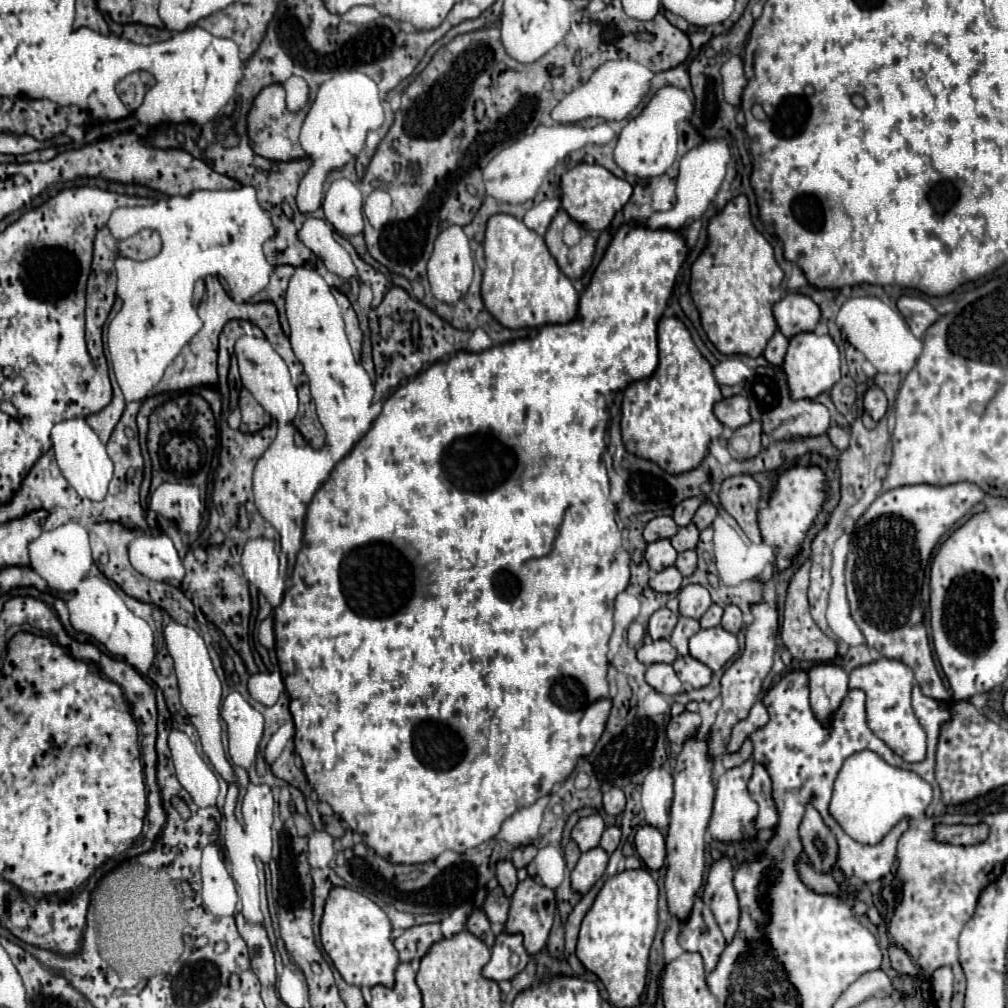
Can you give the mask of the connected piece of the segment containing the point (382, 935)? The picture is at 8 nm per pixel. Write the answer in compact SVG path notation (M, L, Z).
M333 888L331 896L327 898L323 918L319 924L321 930L321 944L329 958L333 960L335 968L343 976L347 984L355 986L377 986L383 984L391 988L395 984L395 968L399 964L397 950L393 948L391 938L391 922L387 914L371 902L367 896L359 894L351 888Z

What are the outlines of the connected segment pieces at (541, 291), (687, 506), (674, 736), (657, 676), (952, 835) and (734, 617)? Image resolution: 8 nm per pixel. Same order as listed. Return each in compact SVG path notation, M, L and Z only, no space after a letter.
M495 214L487 220L485 268L481 298L491 316L505 328L533 328L543 324L565 324L577 314L579 294L571 280L559 270L547 250L543 236L529 230L521 220L509 214Z
M687 498L687 500L683 500L683 502L675 508L675 512L673 512L675 524L677 524L677 526L687 526L687 524L691 522L693 514L697 512L697 508L701 506L701 502L703 502L703 498Z
M683 712L675 718L669 720L667 724L667 738L671 744L677 744L681 746L689 736L693 736L701 726L701 718L699 714L693 714L693 712Z
M651 664L645 672L645 680L659 694L675 696L681 690L681 682L671 664Z
M935 824L935 840L941 844L974 845L987 838L987 824L975 824L975 826L947 826L947 824Z
M725 606L723 618L721 618L721 626L727 632L737 634L741 630L741 626L743 626L743 622L741 622L741 610L737 606Z

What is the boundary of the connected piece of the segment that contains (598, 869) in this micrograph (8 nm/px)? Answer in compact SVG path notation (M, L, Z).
M591 848L591 852L583 852L579 856L577 866L571 872L571 886L579 894L585 894L605 872L609 862L609 854L603 848Z

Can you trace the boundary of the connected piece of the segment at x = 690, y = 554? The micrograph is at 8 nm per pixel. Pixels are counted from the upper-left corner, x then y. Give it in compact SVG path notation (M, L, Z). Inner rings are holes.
M685 550L677 556L677 562L675 562L675 568L683 574L683 576L691 576L697 568L697 554L695 550Z

